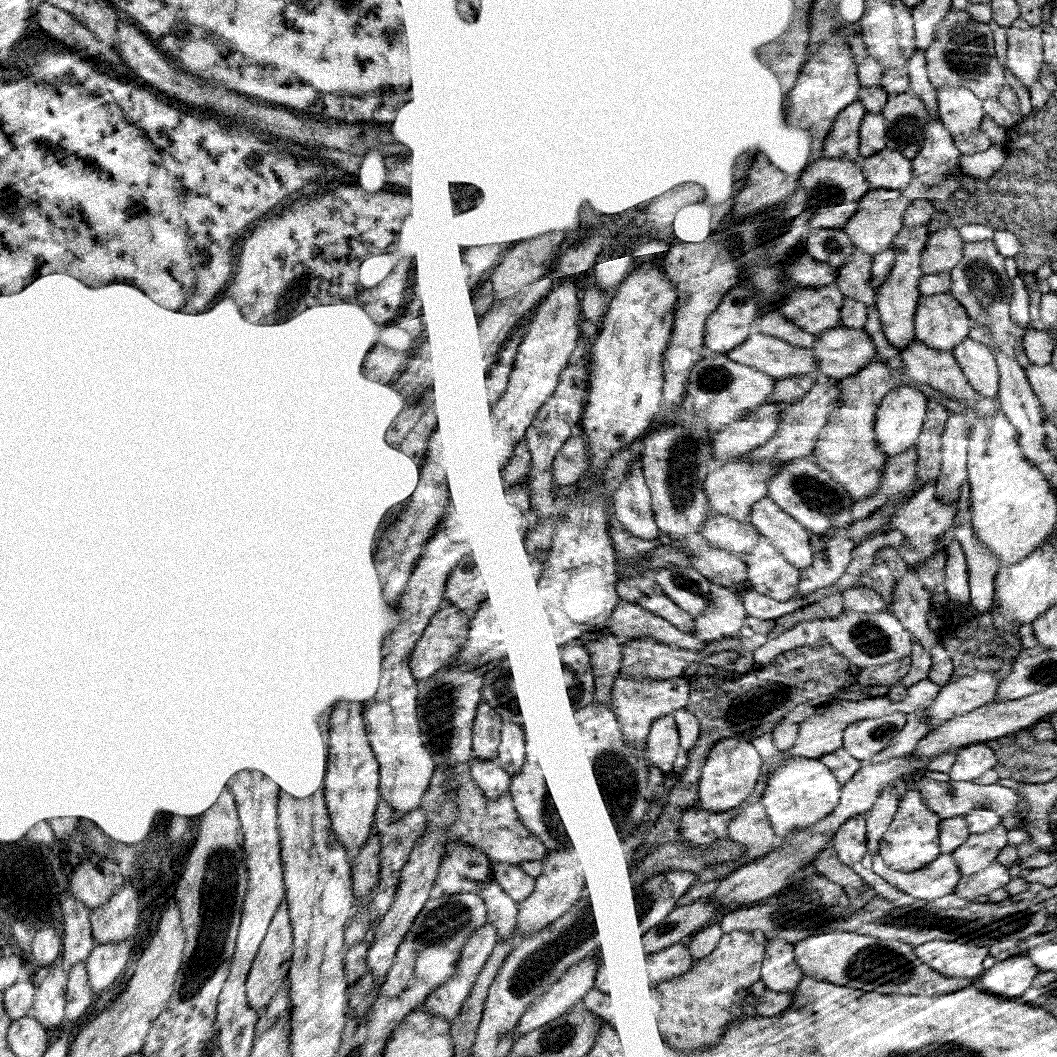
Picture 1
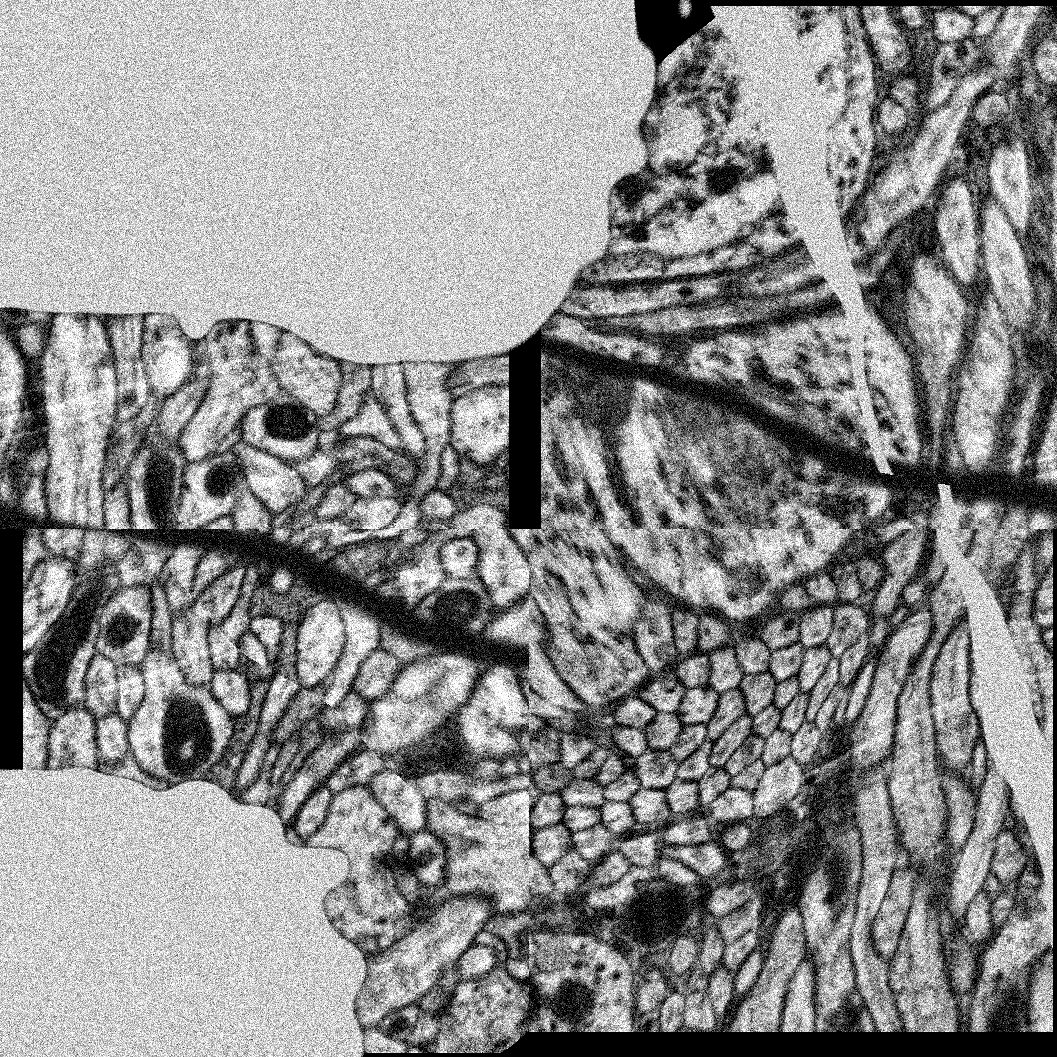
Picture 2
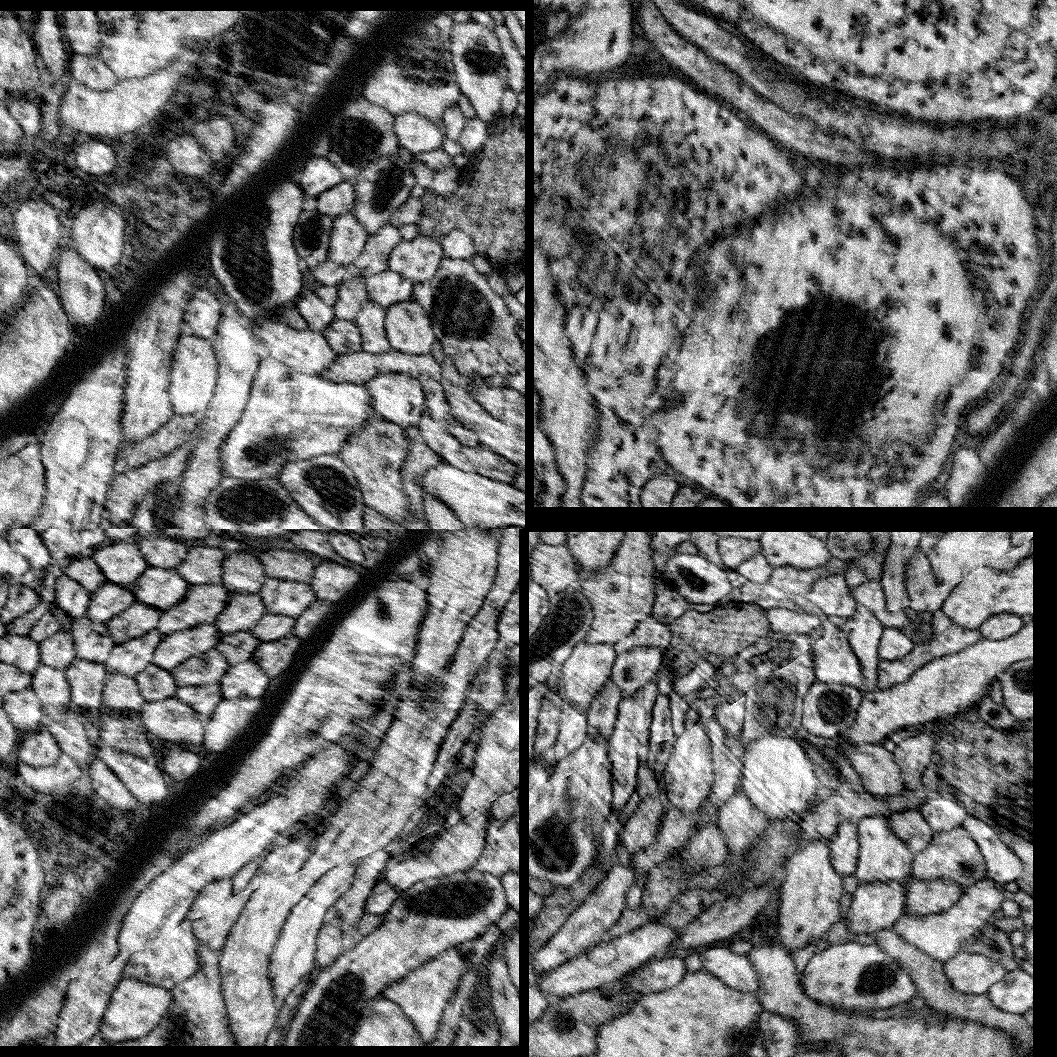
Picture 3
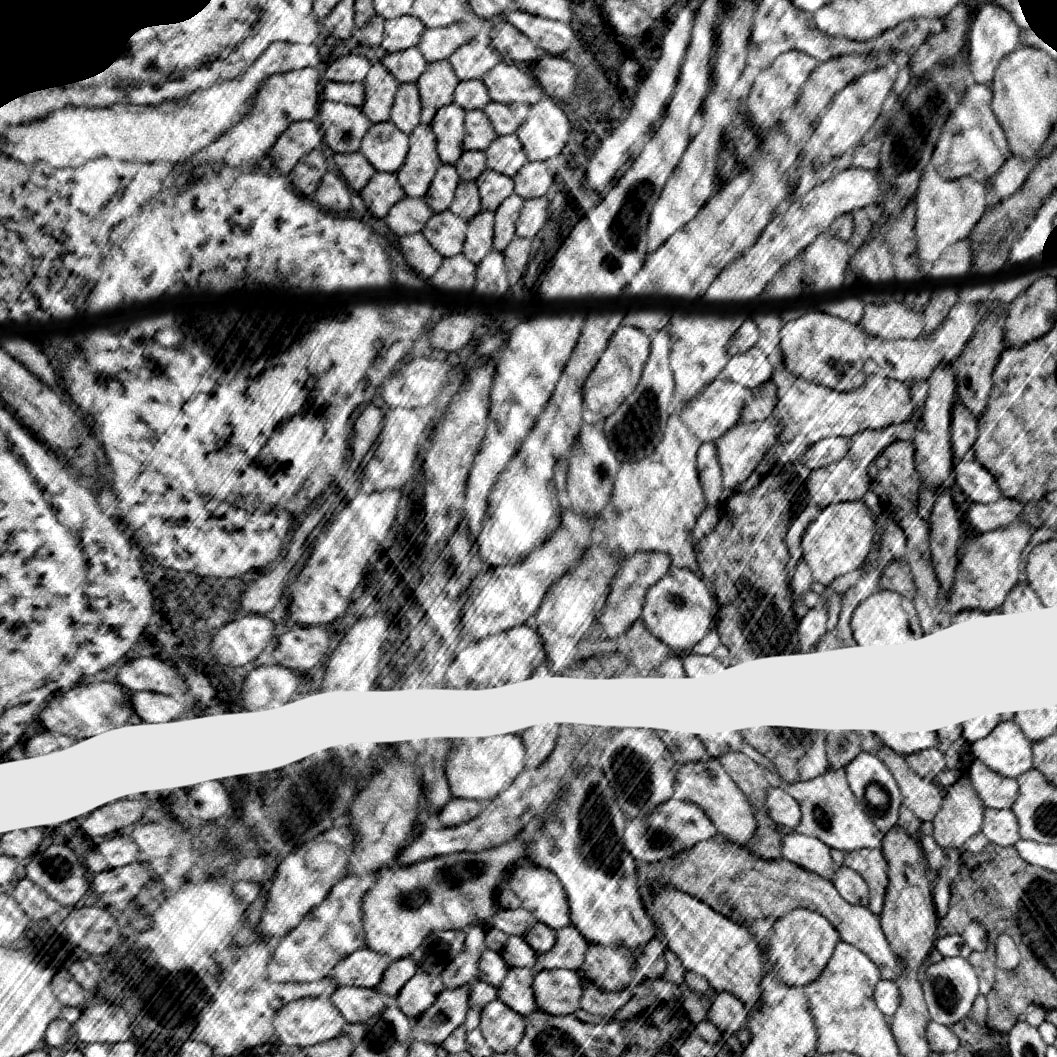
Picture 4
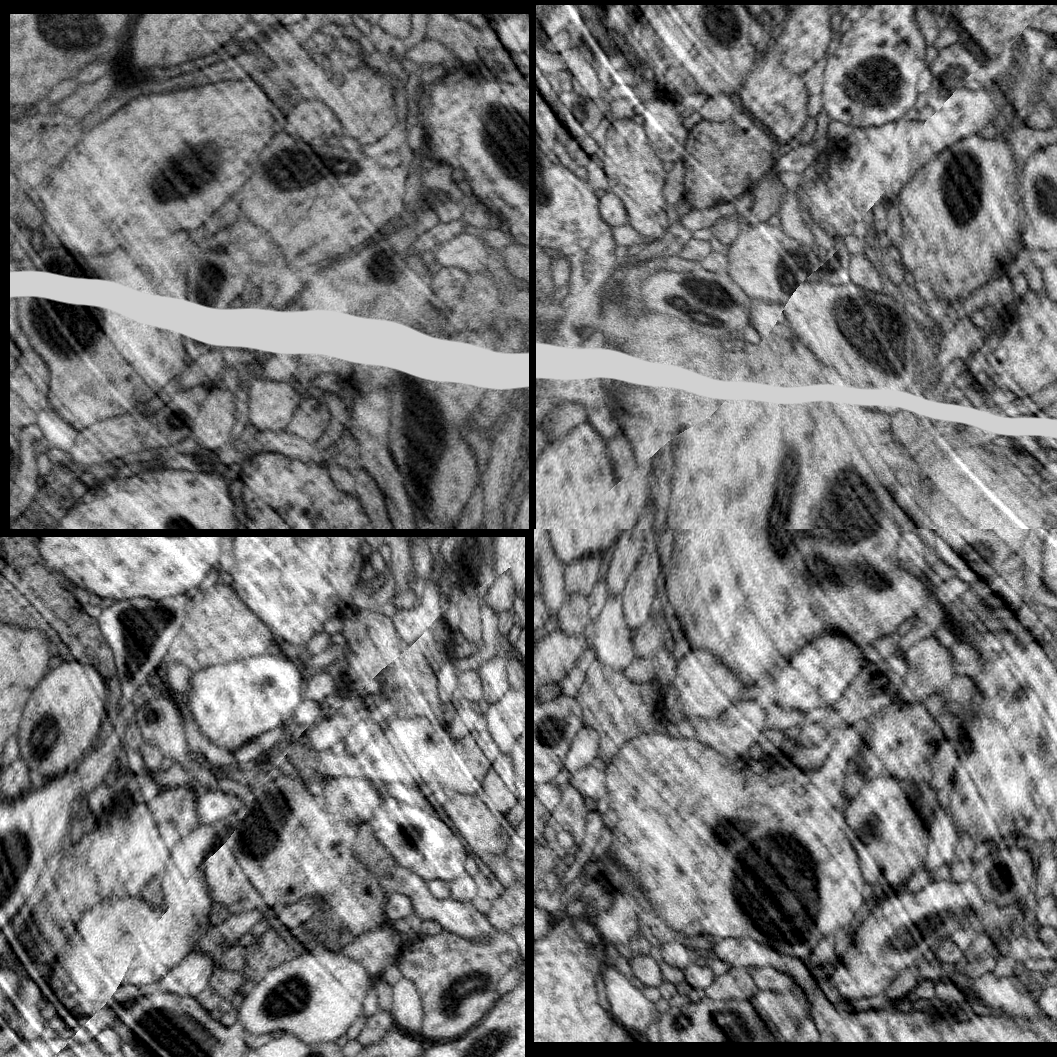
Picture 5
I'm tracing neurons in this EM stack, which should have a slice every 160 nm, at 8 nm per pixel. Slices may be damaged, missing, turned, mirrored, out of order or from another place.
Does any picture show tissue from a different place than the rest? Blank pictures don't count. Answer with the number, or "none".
5

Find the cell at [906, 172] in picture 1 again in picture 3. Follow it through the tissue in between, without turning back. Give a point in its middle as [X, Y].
[319, 175]

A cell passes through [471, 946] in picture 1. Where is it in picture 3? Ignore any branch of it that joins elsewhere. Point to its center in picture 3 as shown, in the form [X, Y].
[419, 998]

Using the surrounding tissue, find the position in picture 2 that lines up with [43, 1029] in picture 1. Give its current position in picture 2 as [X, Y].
[699, 1023]

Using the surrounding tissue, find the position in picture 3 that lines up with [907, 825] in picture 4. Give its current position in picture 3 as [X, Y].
[874, 728]

